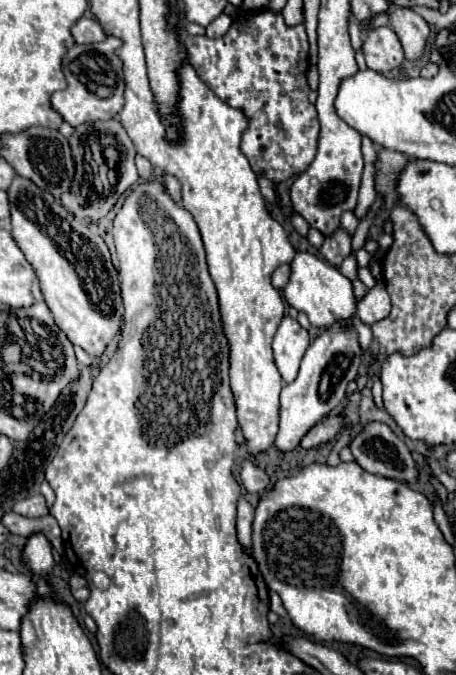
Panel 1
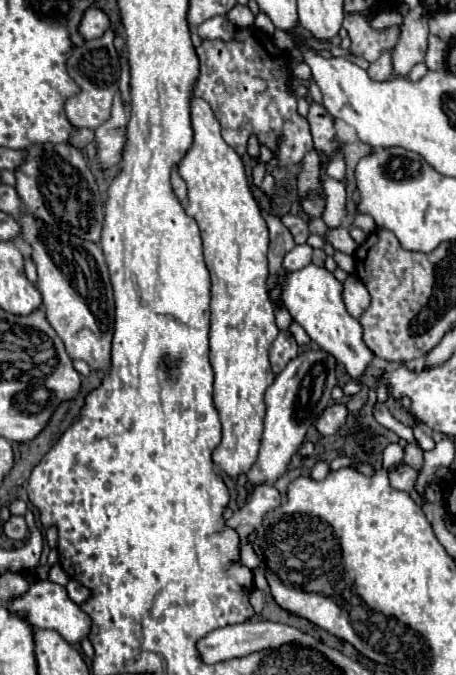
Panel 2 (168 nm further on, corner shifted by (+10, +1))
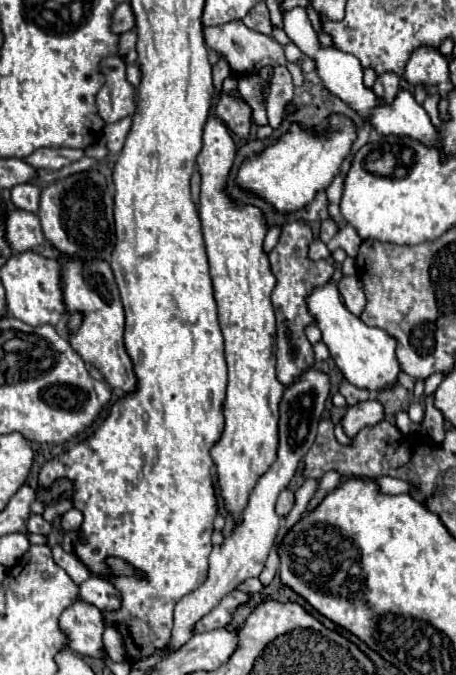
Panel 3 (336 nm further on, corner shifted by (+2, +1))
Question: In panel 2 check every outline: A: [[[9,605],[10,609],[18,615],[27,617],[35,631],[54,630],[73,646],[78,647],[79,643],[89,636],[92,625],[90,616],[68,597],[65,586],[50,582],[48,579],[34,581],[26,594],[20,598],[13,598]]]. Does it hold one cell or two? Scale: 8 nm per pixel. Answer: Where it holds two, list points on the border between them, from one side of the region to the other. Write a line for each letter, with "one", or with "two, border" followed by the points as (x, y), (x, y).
A: one

